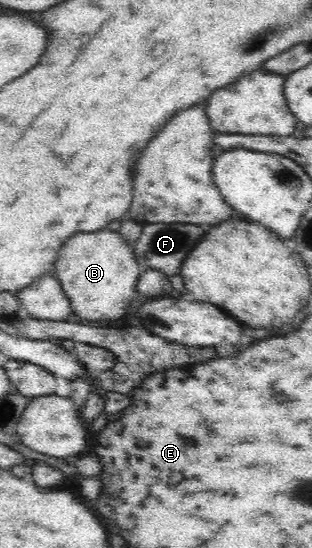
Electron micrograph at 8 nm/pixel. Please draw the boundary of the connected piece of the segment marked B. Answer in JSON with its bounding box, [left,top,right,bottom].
[53,229,142,321]

